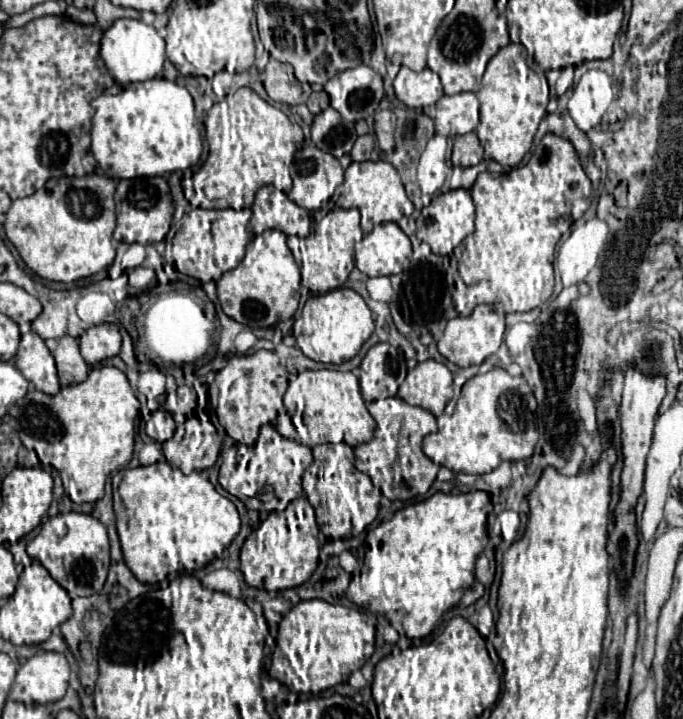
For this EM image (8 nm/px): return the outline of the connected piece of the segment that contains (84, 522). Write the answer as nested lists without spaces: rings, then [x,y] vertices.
[[[57,514],[55,518],[49,518],[37,538],[27,544],[27,554],[39,560],[69,596],[93,596],[101,592],[109,572],[107,528],[91,514]]]

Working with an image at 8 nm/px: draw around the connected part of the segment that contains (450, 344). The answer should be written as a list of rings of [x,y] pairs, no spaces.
[[[479,304],[475,306],[471,316],[457,316],[447,322],[447,328],[437,342],[439,352],[453,364],[457,366],[471,366],[471,364],[481,364],[487,356],[495,354],[503,342],[503,330],[506,324],[503,316],[491,306],[491,304]]]

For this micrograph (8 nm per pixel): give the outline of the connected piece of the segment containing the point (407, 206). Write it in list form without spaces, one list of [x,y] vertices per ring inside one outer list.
[[[351,162],[345,170],[345,182],[335,190],[333,202],[339,208],[357,208],[361,212],[361,230],[369,234],[373,226],[381,222],[399,222],[403,216],[411,216],[413,202],[407,198],[397,170],[389,162]]]

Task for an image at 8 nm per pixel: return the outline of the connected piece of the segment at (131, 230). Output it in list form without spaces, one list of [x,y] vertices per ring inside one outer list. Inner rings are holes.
[[[155,176],[155,178],[121,180],[117,182],[115,202],[117,202],[117,228],[113,238],[117,242],[153,244],[161,242],[169,232],[169,224],[173,218],[173,200],[165,178]]]

